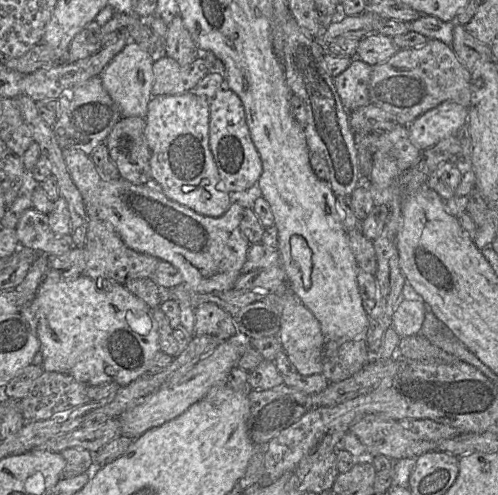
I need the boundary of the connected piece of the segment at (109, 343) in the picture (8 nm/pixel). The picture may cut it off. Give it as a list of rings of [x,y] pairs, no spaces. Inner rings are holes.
[[[82,274],[71,280],[43,278],[30,306],[36,319],[44,371],[70,375],[88,386],[110,382],[126,386],[146,373],[149,362],[160,351],[153,310],[114,281],[96,281]]]

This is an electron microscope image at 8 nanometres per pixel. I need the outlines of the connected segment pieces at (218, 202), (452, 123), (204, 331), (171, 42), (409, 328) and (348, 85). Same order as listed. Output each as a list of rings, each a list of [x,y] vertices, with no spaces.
[[[192,91],[176,95],[153,96],[145,116],[144,135],[150,150],[152,183],[158,186],[167,198],[186,206],[198,214],[217,218],[223,215],[232,203],[228,192],[220,184],[218,169],[209,147],[210,100]]]
[[[444,101],[408,125],[409,137],[414,146],[424,151],[446,137],[456,136],[467,120],[467,107],[453,101]]]
[[[202,303],[194,308],[193,336],[212,335],[226,340],[237,333],[232,317],[214,303]]]
[[[176,15],[168,25],[165,53],[167,57],[174,59],[181,66],[189,65],[202,54],[184,26],[180,15]]]
[[[401,299],[393,316],[391,326],[400,337],[420,333],[428,307],[422,299]]]
[[[355,57],[342,73],[335,76],[334,84],[347,111],[370,103],[369,82],[372,68],[373,66]]]

